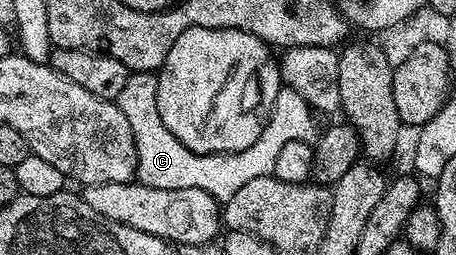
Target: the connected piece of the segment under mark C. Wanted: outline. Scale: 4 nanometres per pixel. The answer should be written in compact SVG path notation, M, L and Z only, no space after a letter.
M134 72L127 77L124 89L116 100L120 112L124 112L124 116L128 119L132 136L136 140L137 181L148 188L168 190L200 188L212 195L218 203L224 204L243 184L249 184L260 176L273 175L276 156L283 150L284 144L288 144L288 140L313 143L320 130L320 126L314 123L315 111L304 97L293 88L282 85L274 101L270 120L262 135L256 140L256 144L244 148L239 154L197 154L184 148L184 144L180 144L180 140L176 140L176 136L172 136L168 128L164 128L164 120L160 120L160 112L156 108L157 87L157 73Z

